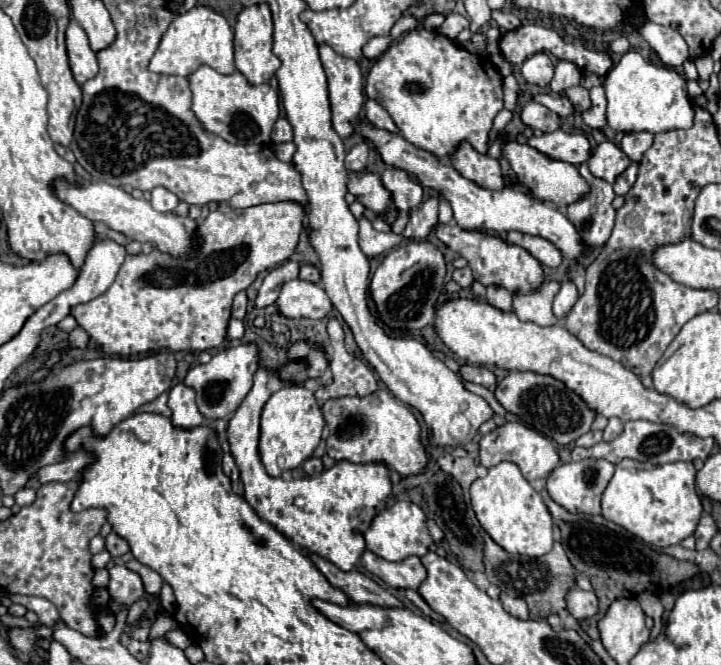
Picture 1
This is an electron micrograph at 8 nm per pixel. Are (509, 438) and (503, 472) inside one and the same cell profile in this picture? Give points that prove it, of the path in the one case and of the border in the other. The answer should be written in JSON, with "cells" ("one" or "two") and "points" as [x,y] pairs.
{"cells":"two","points":[[488,469],[495,467],[498,463],[509,461],[517,465],[522,475],[534,485]]}

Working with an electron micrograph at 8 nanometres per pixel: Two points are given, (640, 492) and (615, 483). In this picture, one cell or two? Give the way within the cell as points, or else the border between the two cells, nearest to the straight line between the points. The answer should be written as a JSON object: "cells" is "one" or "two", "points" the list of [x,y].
{"cells":"one","points":[[627,490]]}

